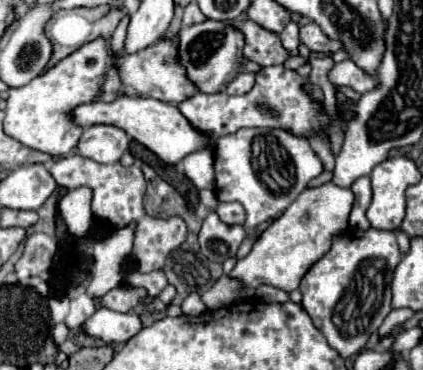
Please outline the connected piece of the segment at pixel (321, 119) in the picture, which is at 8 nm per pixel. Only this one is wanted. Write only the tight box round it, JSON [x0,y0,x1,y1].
[177,66,329,142]

